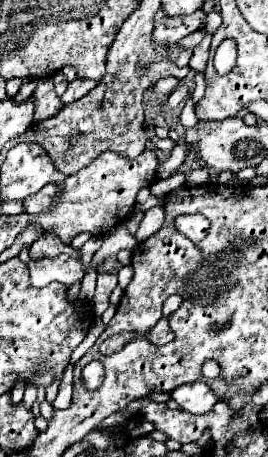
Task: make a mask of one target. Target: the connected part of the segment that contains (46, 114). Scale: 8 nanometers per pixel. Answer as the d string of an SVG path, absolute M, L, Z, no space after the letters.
M51 77L37 81L37 89L33 91L33 101L35 101L35 113L33 113L35 123L53 117L63 107L61 99L55 93Z

